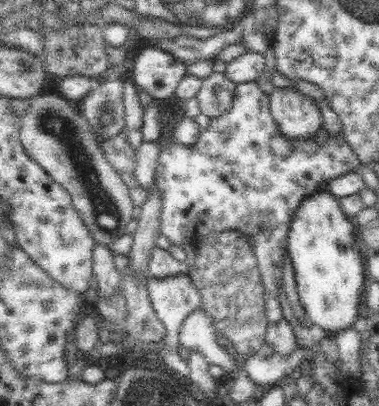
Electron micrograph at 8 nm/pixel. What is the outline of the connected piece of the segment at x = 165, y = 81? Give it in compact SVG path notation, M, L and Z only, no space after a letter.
M148 47L135 59L131 74L155 100L176 96L182 80L189 75L188 65L173 54L158 47Z

